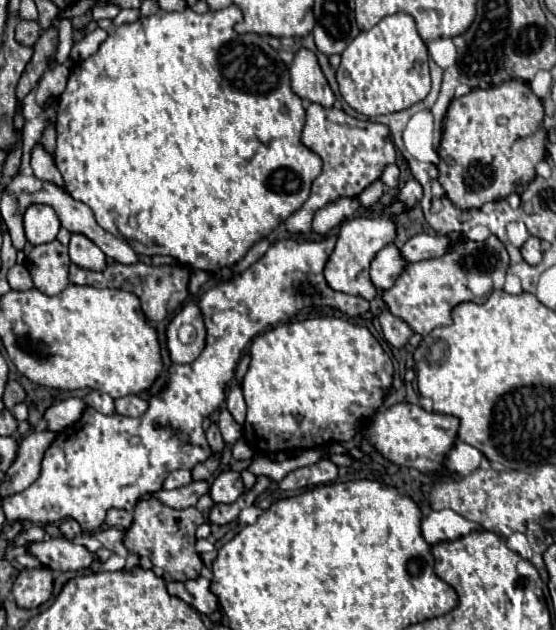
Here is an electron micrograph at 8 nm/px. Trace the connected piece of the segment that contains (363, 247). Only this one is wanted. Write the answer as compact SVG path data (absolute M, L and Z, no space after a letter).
M354 217L352 221L344 221L338 233L338 243L334 247L334 253L330 255L326 269L324 269L328 285L334 291L342 291L342 293L372 301L378 295L378 291L370 279L370 263L374 255L382 247L390 245L394 239L396 239L396 227L376 227L376 221L366 223L366 217Z

